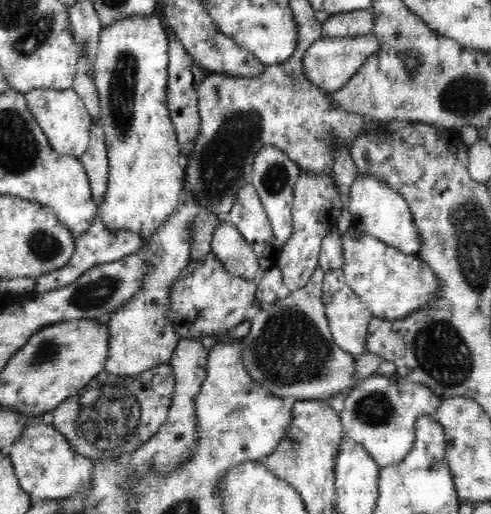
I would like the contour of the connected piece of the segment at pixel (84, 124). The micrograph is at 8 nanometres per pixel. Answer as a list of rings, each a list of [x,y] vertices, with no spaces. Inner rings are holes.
[[[31,89],[26,93],[28,109],[44,130],[51,147],[60,155],[80,159],[90,141],[91,115],[79,95],[72,89]]]

